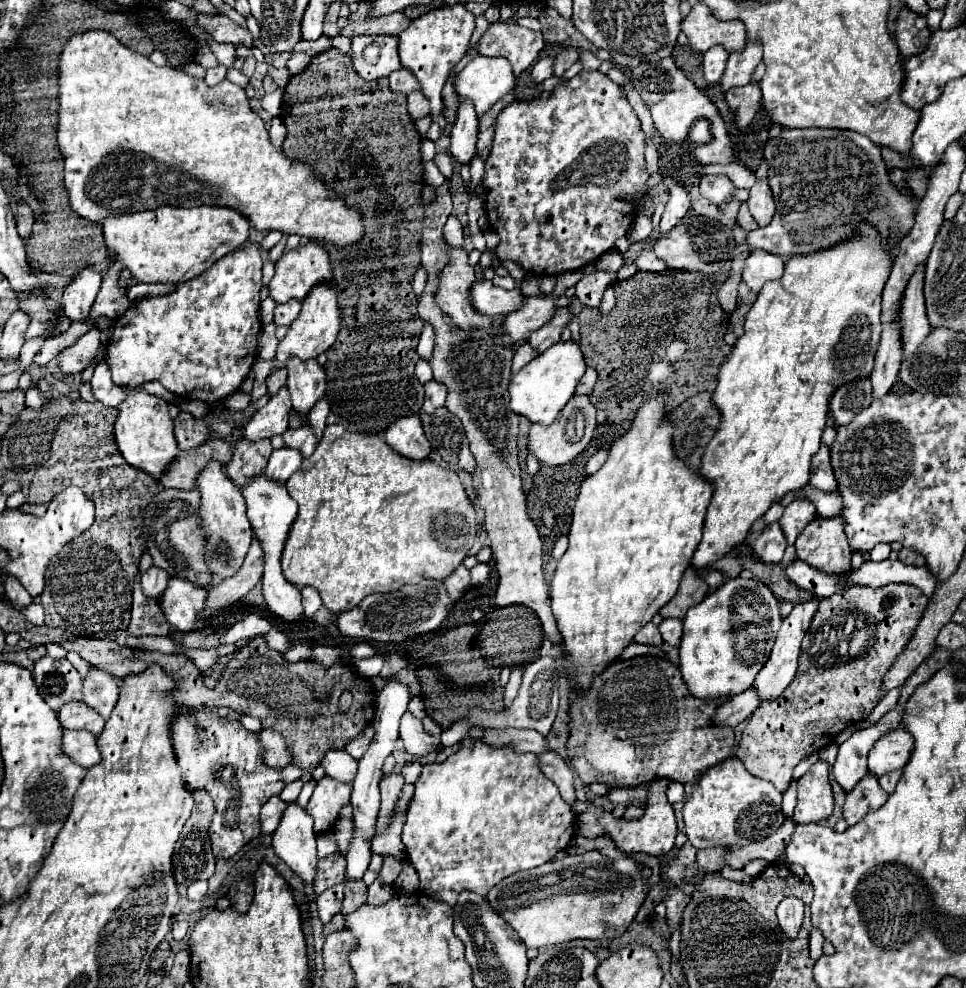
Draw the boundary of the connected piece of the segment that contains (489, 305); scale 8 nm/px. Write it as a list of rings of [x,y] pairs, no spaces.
[[[476,280],[470,286],[470,304],[474,310],[486,316],[496,316],[496,314],[510,314],[522,304],[522,292],[520,290],[504,290],[494,286],[490,280]]]

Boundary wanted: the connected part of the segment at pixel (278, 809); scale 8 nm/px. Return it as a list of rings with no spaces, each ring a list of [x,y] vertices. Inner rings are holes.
[[[272,796],[262,806],[262,834],[272,834],[276,830],[278,820],[280,820],[284,808],[286,808],[286,804],[278,796]]]

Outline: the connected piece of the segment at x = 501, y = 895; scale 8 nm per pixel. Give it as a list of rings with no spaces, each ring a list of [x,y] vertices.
[[[590,850],[576,856],[566,856],[564,860],[550,860],[538,868],[516,872],[504,882],[498,882],[486,896],[488,904],[516,930],[526,948],[542,948],[552,944],[570,942],[576,938],[600,940],[622,934],[634,914],[638,912],[642,900],[646,898],[648,886],[640,874],[640,864],[630,858],[610,860],[598,850]]]

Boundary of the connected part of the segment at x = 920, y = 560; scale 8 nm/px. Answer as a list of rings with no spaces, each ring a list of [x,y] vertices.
[[[906,548],[900,550],[900,560],[902,560],[904,564],[910,564],[910,566],[924,566],[924,564],[926,564],[922,554],[918,554],[918,552],[914,552],[914,550],[906,550]]]

